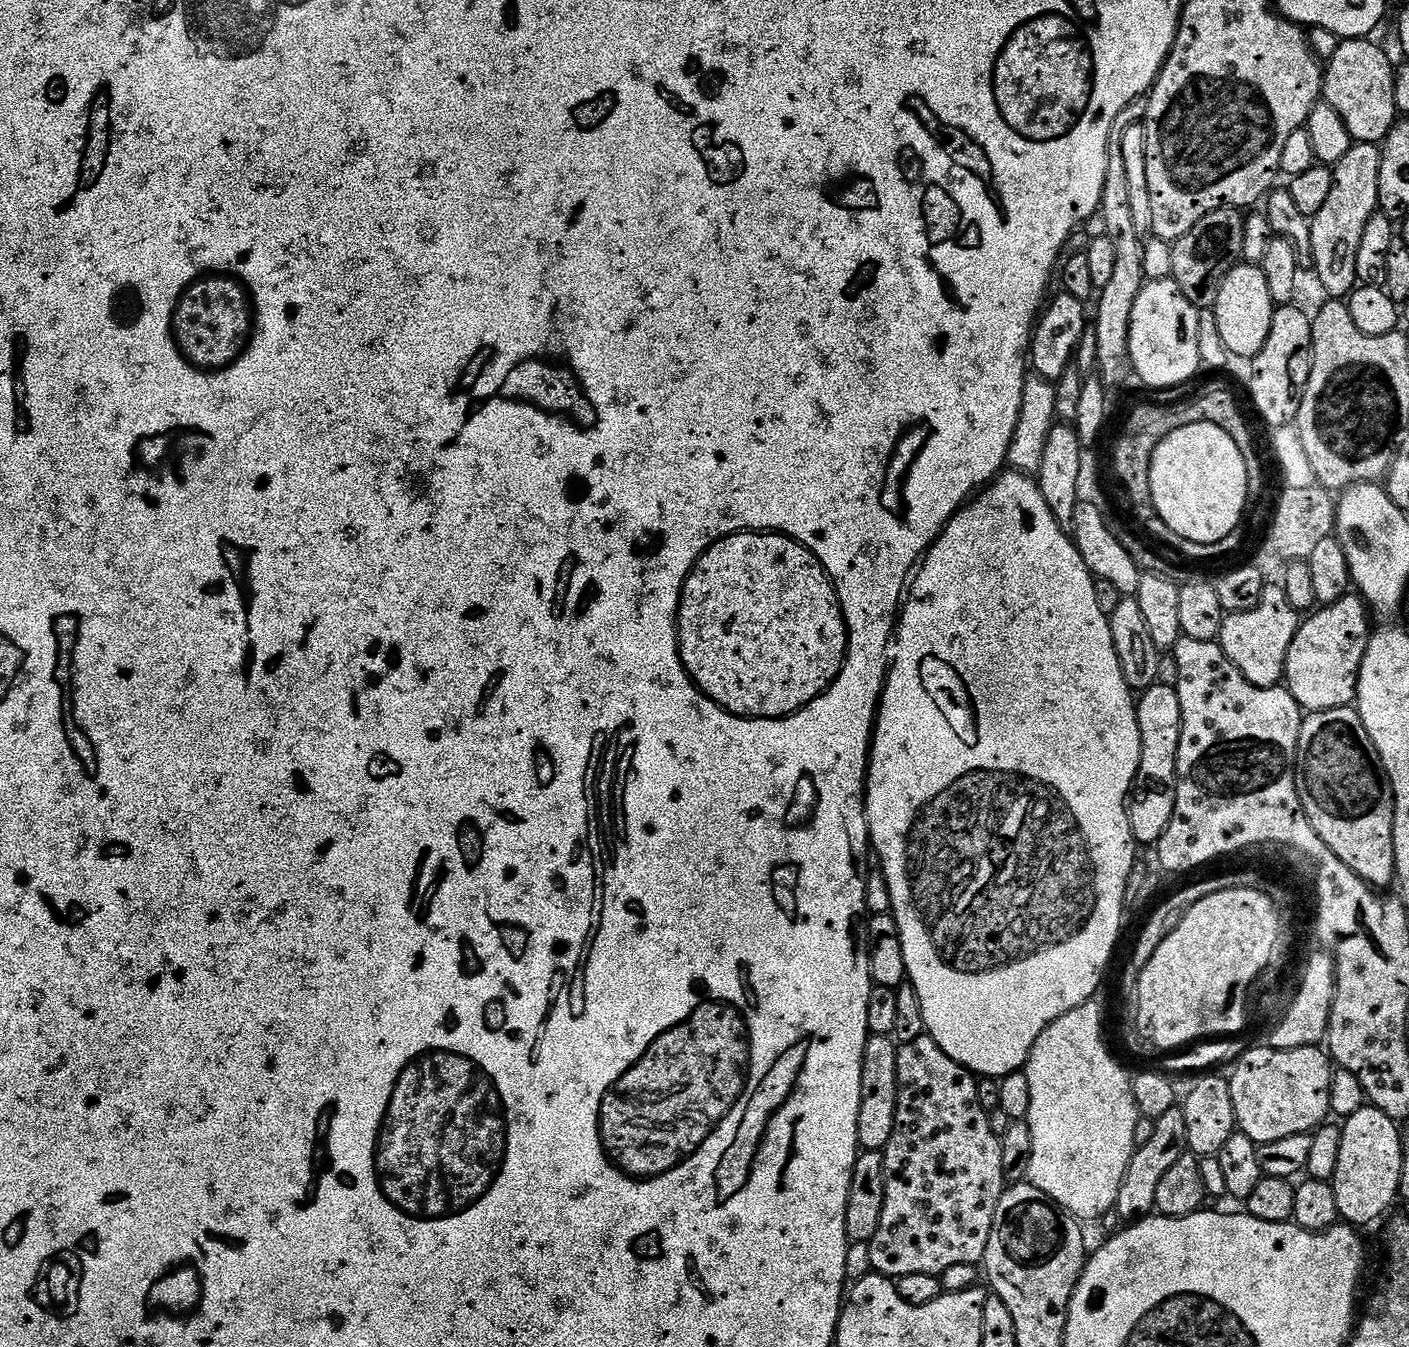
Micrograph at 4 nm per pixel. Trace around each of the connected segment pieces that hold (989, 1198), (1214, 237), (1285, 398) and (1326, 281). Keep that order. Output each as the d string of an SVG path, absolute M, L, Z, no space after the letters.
M922 1035L903 1041L896 1050L896 1105L894 1130L886 1138L884 1158L884 1193L878 1230L866 1241L867 1267L889 1278L902 1274L939 1276L946 1266L979 1265L984 1259L986 1238L994 1222L994 1206L1004 1193L1006 1181L1002 1170L1000 1136L992 1129L980 1105L977 1077L963 1068L934 1038Z
M1234 207L1215 208L1210 210L1186 234L1171 241L1170 279L1176 283L1178 290L1196 307L1211 308L1218 298L1222 278L1242 260L1242 226L1245 213Z
M1299 303L1278 304L1272 309L1270 330L1266 330L1266 342L1250 358L1252 364L1252 377L1248 380L1248 392L1252 395L1252 404L1256 412L1268 423L1268 426L1290 424L1295 421L1300 405L1300 395L1306 386L1306 378L1310 378L1312 365L1312 317L1303 312Z
M1354 142L1338 162L1331 165L1332 181L1330 182L1330 195L1326 202L1322 202L1321 208L1310 217L1310 263L1316 271L1316 280L1328 291L1327 295L1332 298L1344 298L1353 288L1357 287L1358 281L1354 262L1358 255L1358 241L1362 239L1362 230L1366 222L1377 211L1376 199L1378 198L1378 174L1381 145L1362 144Z

